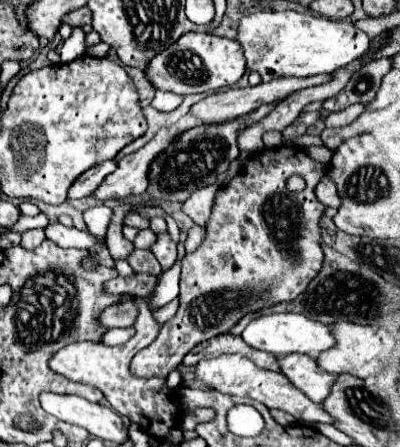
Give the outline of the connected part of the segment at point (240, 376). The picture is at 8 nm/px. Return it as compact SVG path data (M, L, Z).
M231 354L231 356L221 356L221 358L201 358L201 362L197 362L193 366L193 374L205 386L219 390L223 394L231 394L231 396L239 396L239 398L247 396L251 400L263 402L267 408L277 408L277 410L289 412L299 424L301 422L305 422L305 424L311 424L311 422L327 422L329 424L331 422L329 414L325 414L319 404L311 402L301 390L297 390L281 372L257 368L245 356Z

